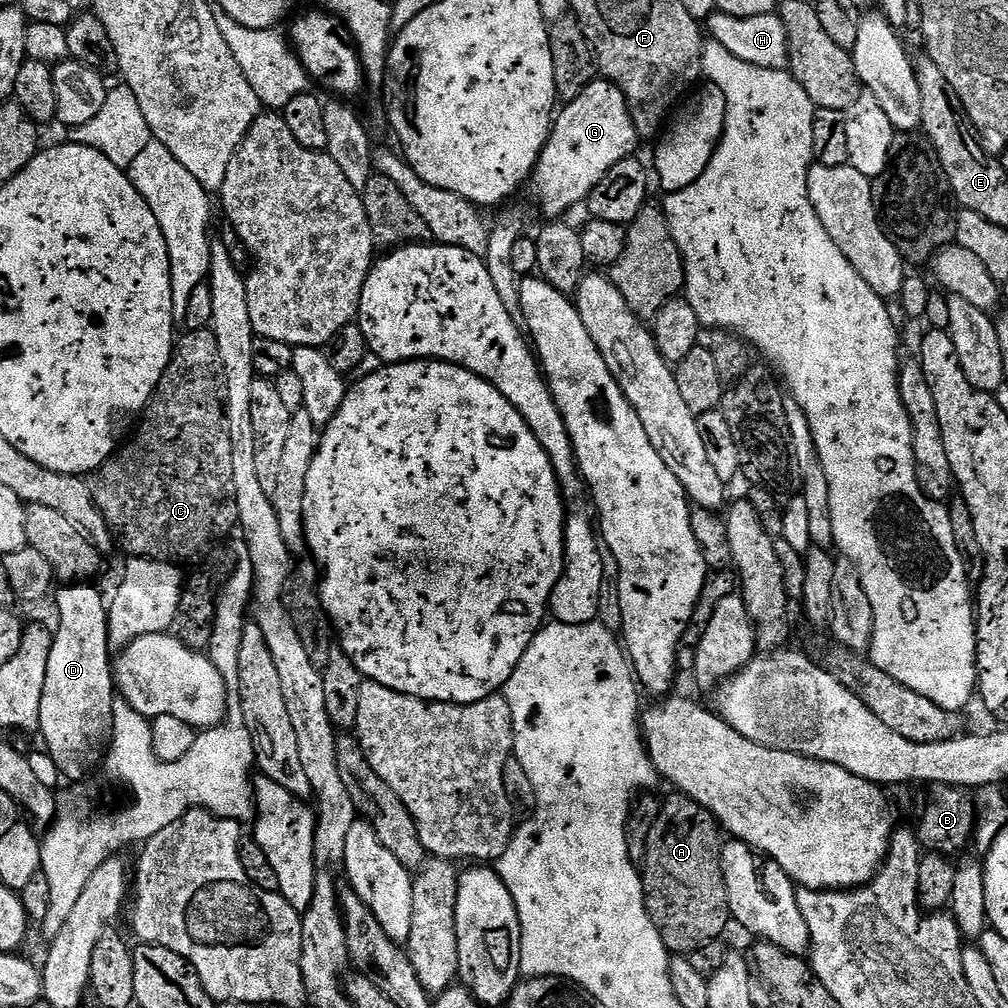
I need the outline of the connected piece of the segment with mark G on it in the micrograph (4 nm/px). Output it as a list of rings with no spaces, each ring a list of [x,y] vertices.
[[[593,80],[578,98],[567,101],[563,107],[555,117],[552,132],[530,177],[530,188],[532,184],[532,192],[538,196],[540,208],[548,218],[563,217],[560,215],[575,204],[583,205],[608,171],[635,153],[632,151],[638,143],[626,98],[609,80]]]

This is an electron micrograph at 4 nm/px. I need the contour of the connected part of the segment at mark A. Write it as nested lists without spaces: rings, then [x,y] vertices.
[[[673,795],[669,804],[661,807],[654,826],[650,830],[646,858],[642,862],[644,905],[669,953],[687,954],[706,946],[711,940],[720,940],[730,925],[730,902],[726,894],[726,878],[722,874],[720,849],[722,829],[720,821],[698,802]]]

